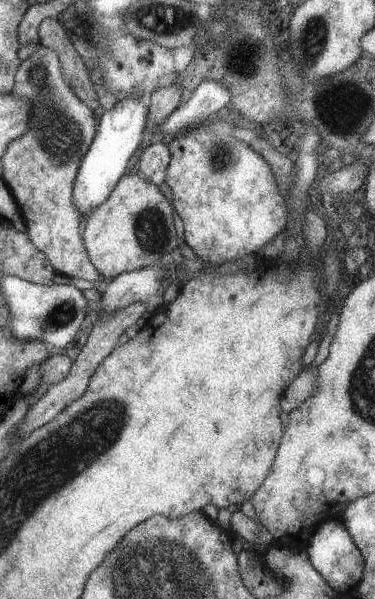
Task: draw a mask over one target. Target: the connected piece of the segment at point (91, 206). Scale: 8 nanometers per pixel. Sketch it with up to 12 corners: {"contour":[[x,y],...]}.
{"contour":[[117,99],[75,176],[80,216],[111,194],[140,146],[148,107]]}

